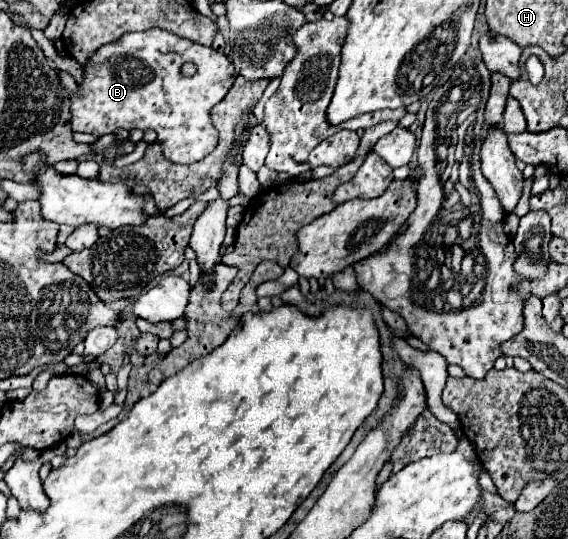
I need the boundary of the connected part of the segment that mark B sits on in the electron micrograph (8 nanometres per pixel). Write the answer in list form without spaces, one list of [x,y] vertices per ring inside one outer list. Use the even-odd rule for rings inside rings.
[[[150,28],[144,32],[128,32],[124,34],[124,38],[110,42],[108,46],[102,46],[100,50],[96,50],[96,54],[92,54],[92,62],[88,62],[88,66],[82,66],[82,70],[84,80],[82,84],[78,84],[78,90],[70,94],[70,114],[74,132],[104,136],[118,128],[152,128],[158,134],[156,142],[162,144],[166,158],[178,164],[196,162],[214,150],[218,142],[218,132],[210,120],[210,108],[226,96],[226,92],[232,88],[236,80],[236,70],[224,54],[212,50],[210,46],[200,46],[192,40],[184,40],[168,30]],[[184,62],[196,64],[198,70],[194,76],[184,78],[180,74],[180,66]]]

